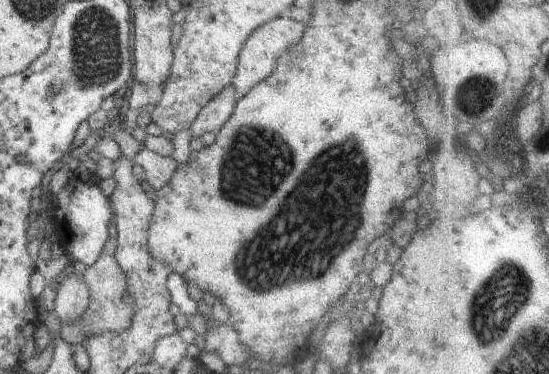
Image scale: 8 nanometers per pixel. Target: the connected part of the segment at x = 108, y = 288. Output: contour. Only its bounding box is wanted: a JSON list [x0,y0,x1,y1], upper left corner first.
[60,236,133,345]

